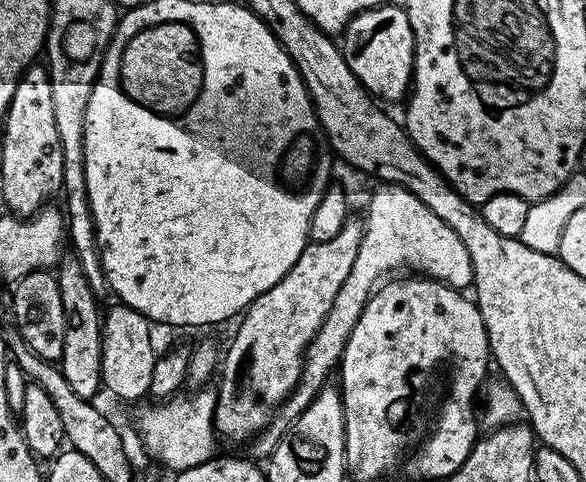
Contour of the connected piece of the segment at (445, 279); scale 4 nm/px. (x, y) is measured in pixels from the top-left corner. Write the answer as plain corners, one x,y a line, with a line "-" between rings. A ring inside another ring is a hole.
383,184
372,194
367,204
361,247
357,249
353,270
349,270
349,278
345,278
341,290
337,290
337,298
333,298
333,306
321,330
307,348
299,384
288,396
287,403
282,405
281,416
287,422
299,417
332,379
343,359
349,334
353,334
353,326
357,326
357,318
361,318
361,310
365,310
372,292
381,281
398,273
395,272
398,268
408,268
411,271
408,273
422,274
460,290
470,289
473,284
473,262
469,262
469,250
465,250
461,238
457,238
457,234
453,234
453,230
449,230
449,226
445,226
445,222
441,222
441,218
437,218
437,214
433,214
425,202
421,202
421,198
395,184

